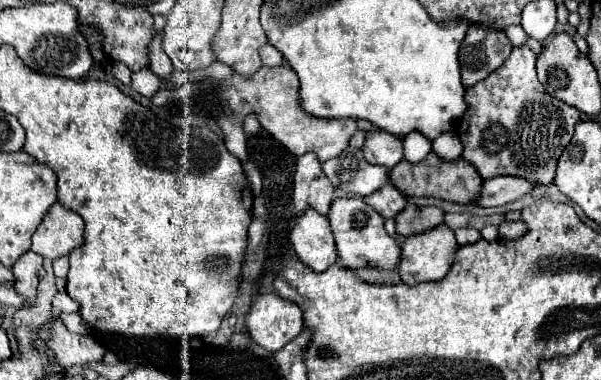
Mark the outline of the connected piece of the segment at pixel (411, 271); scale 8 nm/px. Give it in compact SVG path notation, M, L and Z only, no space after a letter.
M443 224L437 230L427 230L425 234L413 234L401 242L401 262L399 274L407 284L441 280L457 252L459 244L453 230Z

